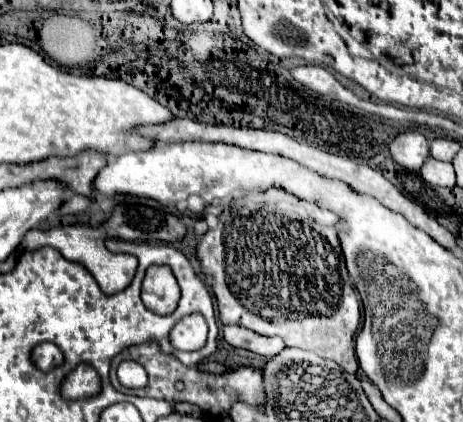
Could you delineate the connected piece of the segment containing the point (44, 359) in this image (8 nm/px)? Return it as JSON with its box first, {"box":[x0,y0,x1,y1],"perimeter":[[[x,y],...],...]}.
{"box":[31,343,63,371],"perimeter":[[[41,343],[41,345],[37,345],[31,351],[31,361],[33,361],[33,365],[37,369],[51,371],[51,369],[55,369],[55,365],[61,365],[63,363],[63,353],[59,353],[59,347],[57,345]]]}

